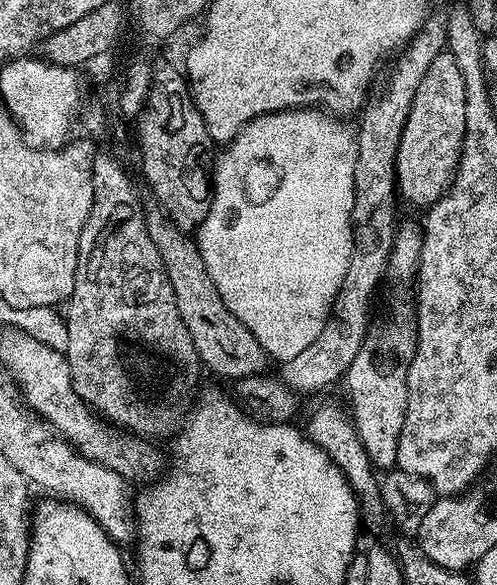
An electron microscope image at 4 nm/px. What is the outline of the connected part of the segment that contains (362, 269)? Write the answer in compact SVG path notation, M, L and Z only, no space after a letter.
M440 18L428 20L417 31L415 37L405 48L406 53L397 61L388 81L386 91L378 99L373 98L367 107L361 112L360 125L356 127L356 159L354 167L354 209L351 211L352 221L352 247L350 261L347 262L346 275L343 278L340 292L336 294L336 301L333 304L332 314L328 324L318 333L318 337L298 357L285 362L280 371L284 378L284 383L279 383L276 379L271 379L268 373L252 375L249 379L241 379L235 384L235 398L249 412L255 413L261 420L269 423L286 423L293 417L296 411L296 399L288 395L288 387L292 391L324 391L331 383L339 384L343 380L354 358L358 355L358 349L364 343L364 339L370 329L368 324L368 311L372 303L372 297L376 287L387 272L388 257L393 247L393 237L396 228L396 209L394 201L397 198L396 189L396 159L398 143L404 135L406 119L409 116L410 105L413 103L414 94L417 92L414 81L421 79L426 69L436 56L443 54L447 46L447 35L445 33L445 22Z

